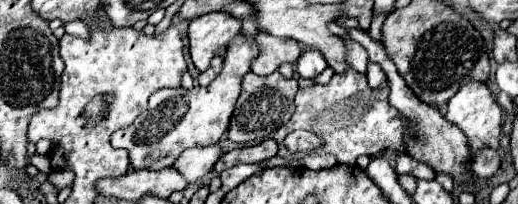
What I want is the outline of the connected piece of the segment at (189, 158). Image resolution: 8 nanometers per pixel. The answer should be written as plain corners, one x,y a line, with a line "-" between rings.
220,145
186,149
178,157
178,163
174,163
174,167
178,171
182,171
182,175
186,177
188,183
194,183
194,181
200,181
202,177
206,177
214,169
214,165
222,157
222,153
224,151

